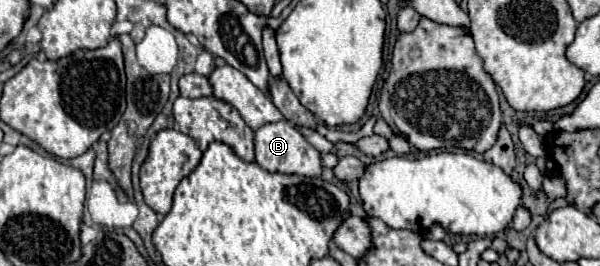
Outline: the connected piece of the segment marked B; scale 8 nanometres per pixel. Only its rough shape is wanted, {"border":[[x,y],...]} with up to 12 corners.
{"border":[[288,121],[254,135],[266,171],[320,177],[320,153]]}

